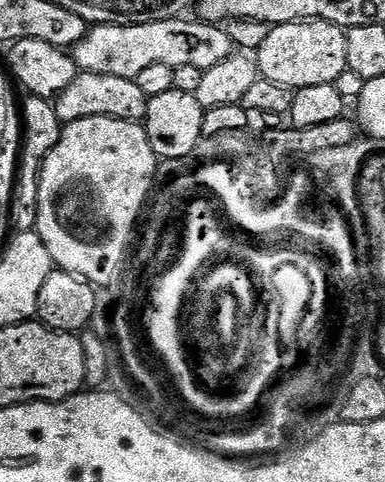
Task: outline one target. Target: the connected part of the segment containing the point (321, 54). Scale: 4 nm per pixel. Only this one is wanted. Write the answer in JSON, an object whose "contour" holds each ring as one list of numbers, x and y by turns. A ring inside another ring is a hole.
{"contour":[[326,21,287,23,273,27,269,30,266,41,262,41,262,45,254,53,259,78,293,89,335,83,348,70,347,36,344,28,330,25]]}

